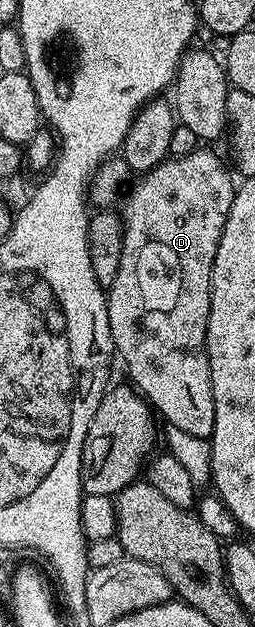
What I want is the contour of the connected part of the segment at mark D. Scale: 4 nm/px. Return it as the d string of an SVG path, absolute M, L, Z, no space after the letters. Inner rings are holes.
M197 147L190 155L169 156L143 174L140 182L125 195L124 206L118 209L124 222L122 259L106 296L112 344L132 376L131 384L161 418L164 416L169 421L171 428L186 431L186 435L211 438L214 395L204 340L210 315L214 255L238 185L228 174L229 166L224 166L208 149L211 148Z

